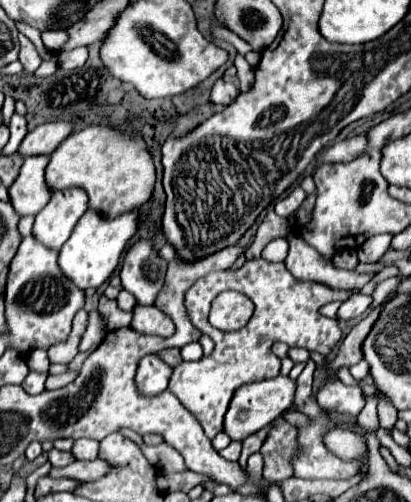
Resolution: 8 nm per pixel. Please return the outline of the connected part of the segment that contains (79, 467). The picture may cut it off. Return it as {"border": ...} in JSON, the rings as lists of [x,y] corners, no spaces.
{"border":[[[76,460],[74,464],[66,466],[66,468],[52,468],[50,470],[50,476],[68,476],[68,478],[74,478],[74,480],[80,480],[80,482],[90,482],[90,480],[98,480],[102,476],[106,476],[106,472],[112,472],[114,466],[112,464],[106,464],[106,460],[90,460],[90,462],[84,462],[84,460]]]}

